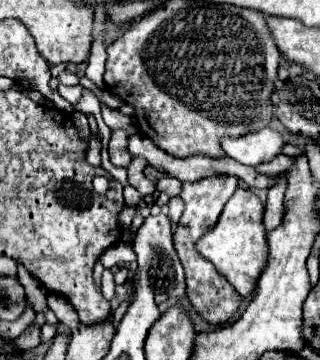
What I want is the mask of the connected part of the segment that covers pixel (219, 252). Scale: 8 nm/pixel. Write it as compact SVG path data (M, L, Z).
M238 187L234 195L228 199L220 219L212 229L208 229L198 241L196 241L196 251L208 259L216 271L220 271L228 283L242 295L250 295L256 289L256 281L264 269L266 257L268 257L268 245L266 245L266 233L262 225L262 215L264 215L264 205L262 201L250 193L250 189Z

